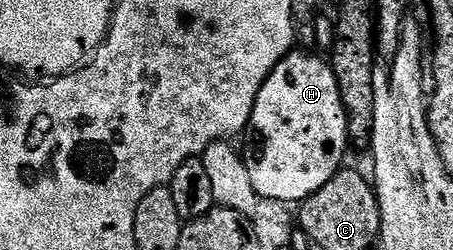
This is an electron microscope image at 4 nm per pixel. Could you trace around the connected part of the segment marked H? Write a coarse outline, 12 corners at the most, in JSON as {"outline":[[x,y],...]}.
{"outline":[[299,49],[254,101],[244,164],[296,205],[341,170],[347,113],[327,58]]}

